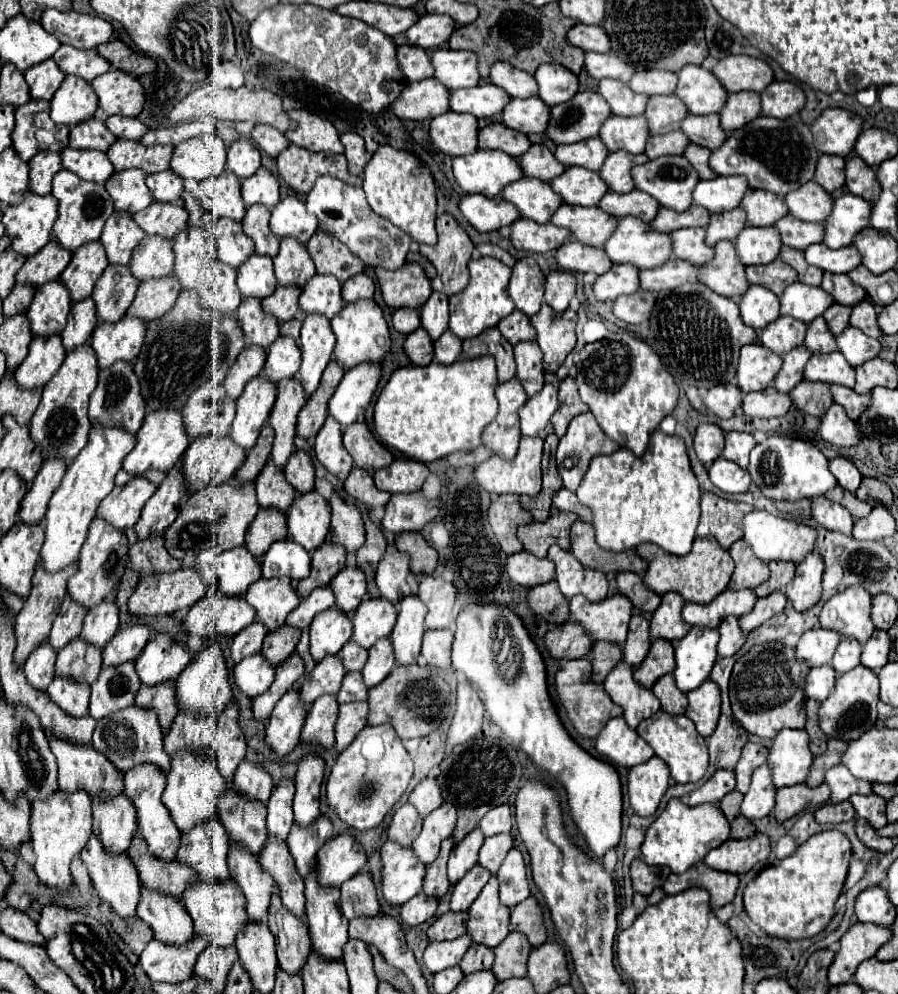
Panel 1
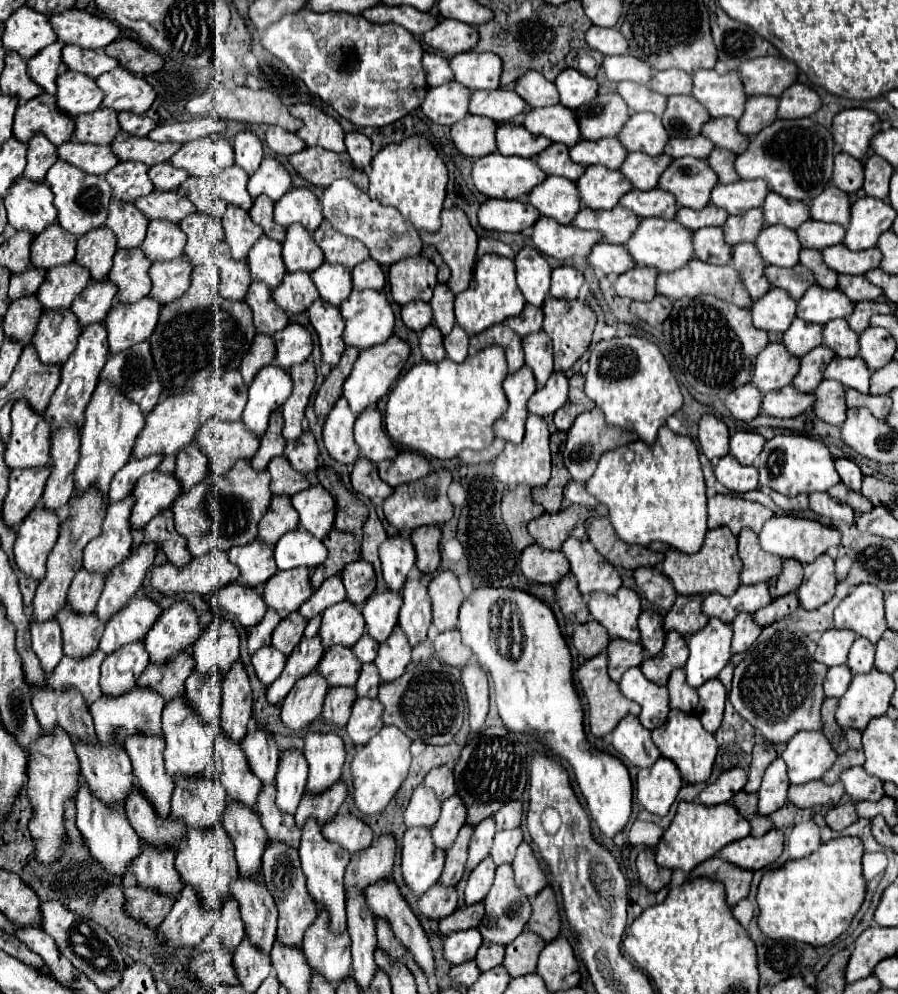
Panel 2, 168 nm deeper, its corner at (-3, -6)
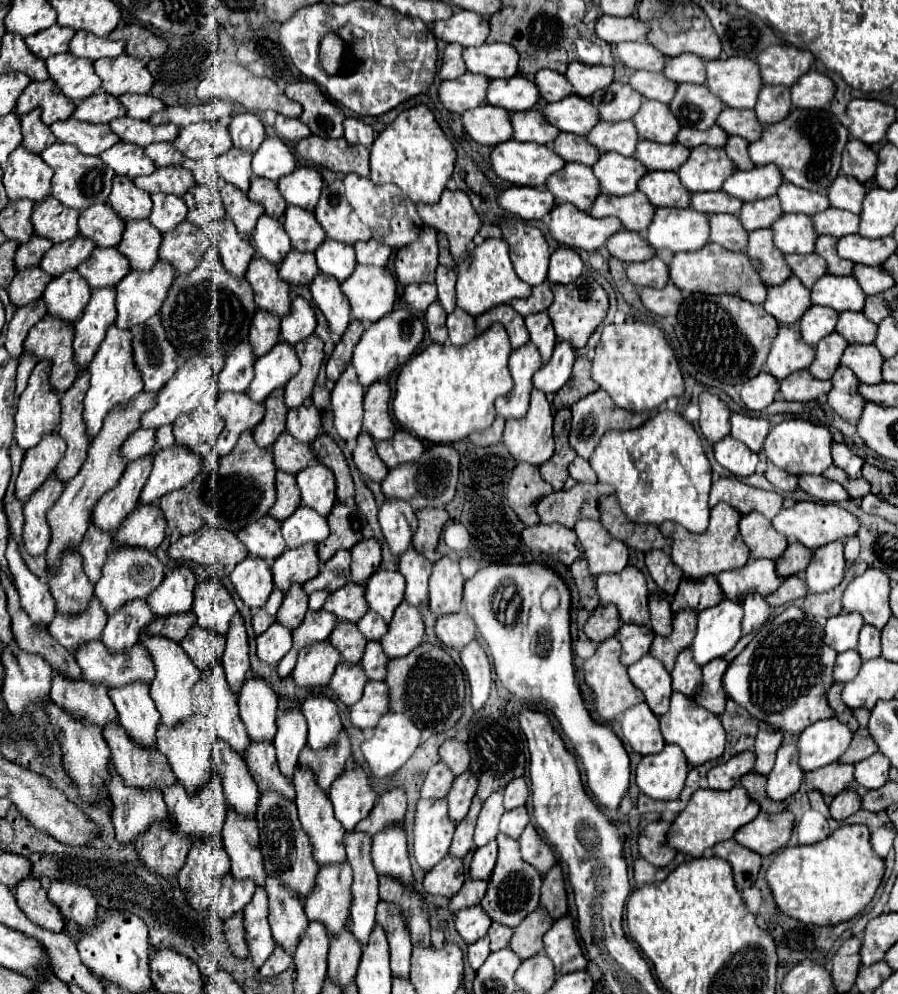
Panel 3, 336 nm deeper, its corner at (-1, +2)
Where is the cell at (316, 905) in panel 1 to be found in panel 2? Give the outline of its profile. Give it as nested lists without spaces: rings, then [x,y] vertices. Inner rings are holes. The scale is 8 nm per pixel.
[[[306,819],[306,825],[302,827],[302,841],[300,841],[300,861],[302,861],[302,871],[308,881],[308,891],[314,897],[318,909],[326,909],[330,913],[332,921],[332,931],[344,931],[346,929],[346,893],[344,893],[344,869],[350,861],[350,853],[324,839],[320,831],[320,823],[316,819]]]

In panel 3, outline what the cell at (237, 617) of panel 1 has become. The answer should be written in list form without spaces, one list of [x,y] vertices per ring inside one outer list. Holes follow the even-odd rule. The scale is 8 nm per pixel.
[[[248,557],[238,563],[230,573],[230,581],[248,607],[262,607],[274,589],[272,571],[258,557]]]

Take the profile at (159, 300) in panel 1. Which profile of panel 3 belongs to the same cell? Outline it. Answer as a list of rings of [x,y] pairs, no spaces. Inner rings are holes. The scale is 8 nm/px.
[[[184,221],[162,237],[158,257],[160,261],[166,261],[176,273],[190,273],[200,263],[200,257],[208,247],[208,237],[200,229]]]

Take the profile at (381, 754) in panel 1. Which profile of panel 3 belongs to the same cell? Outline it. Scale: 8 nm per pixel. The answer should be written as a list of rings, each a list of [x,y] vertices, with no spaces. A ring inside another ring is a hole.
[[[386,713],[378,727],[374,729],[374,737],[366,739],[362,743],[362,753],[366,759],[366,765],[370,769],[370,775],[374,779],[390,779],[414,753],[414,749],[420,745],[420,729],[402,713]]]

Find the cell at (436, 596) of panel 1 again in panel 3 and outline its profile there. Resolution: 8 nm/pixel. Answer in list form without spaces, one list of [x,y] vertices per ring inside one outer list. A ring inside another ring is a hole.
[[[442,557],[434,563],[430,575],[430,609],[432,613],[448,615],[458,613],[462,607],[464,577],[454,557]]]

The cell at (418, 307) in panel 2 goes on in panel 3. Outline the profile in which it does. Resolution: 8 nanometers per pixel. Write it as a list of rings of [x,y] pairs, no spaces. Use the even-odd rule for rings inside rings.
[[[420,283],[420,285],[408,285],[404,289],[404,299],[410,309],[414,311],[426,311],[430,303],[436,301],[436,285],[432,283]]]

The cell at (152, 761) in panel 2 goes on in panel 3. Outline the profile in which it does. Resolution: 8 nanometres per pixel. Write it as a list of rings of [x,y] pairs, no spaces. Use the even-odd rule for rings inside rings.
[[[130,683],[120,689],[110,689],[110,697],[118,711],[118,723],[128,733],[128,737],[142,749],[156,751],[156,729],[160,713],[148,695],[148,685]]]

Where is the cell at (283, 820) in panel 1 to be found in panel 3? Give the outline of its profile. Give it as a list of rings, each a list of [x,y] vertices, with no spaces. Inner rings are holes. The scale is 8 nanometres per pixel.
[[[300,709],[286,711],[278,717],[278,733],[274,737],[278,767],[288,781],[294,779],[298,755],[306,747],[306,721]]]

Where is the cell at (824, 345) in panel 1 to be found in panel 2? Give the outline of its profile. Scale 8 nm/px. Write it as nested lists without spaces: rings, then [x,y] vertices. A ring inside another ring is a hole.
[[[834,319],[824,325],[824,345],[834,349],[838,357],[856,357],[858,355],[858,333],[850,329],[846,319]]]

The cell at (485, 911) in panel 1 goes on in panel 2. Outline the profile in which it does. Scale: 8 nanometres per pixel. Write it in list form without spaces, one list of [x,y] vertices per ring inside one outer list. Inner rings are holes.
[[[510,863],[498,865],[494,885],[492,885],[490,893],[486,895],[484,903],[486,903],[486,915],[480,921],[478,931],[482,933],[486,943],[500,943],[500,945],[512,943],[524,931],[524,927],[526,927],[528,919],[530,919],[530,913],[532,913],[532,905],[530,905],[528,897],[514,883],[514,871],[512,871]]]

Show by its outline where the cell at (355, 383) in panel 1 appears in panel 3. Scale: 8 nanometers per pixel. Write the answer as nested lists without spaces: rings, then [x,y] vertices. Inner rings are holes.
[[[408,309],[390,311],[386,317],[376,321],[376,325],[370,325],[352,353],[352,367],[356,369],[358,383],[366,389],[376,381],[386,381],[400,363],[406,363],[410,359],[422,337],[424,337],[424,323],[420,321],[418,313]]]

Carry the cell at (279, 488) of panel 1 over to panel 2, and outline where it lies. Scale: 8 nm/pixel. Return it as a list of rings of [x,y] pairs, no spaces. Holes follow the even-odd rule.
[[[284,455],[274,457],[268,465],[268,471],[272,475],[272,483],[270,483],[272,495],[294,495],[310,487],[308,475],[296,471]]]

